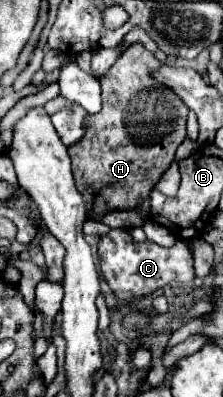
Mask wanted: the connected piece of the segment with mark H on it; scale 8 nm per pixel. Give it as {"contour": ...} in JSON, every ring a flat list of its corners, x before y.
{"contour":[[134,43,116,59,110,71,98,79,102,87,102,111,86,115,84,137,68,147,76,187,88,203,88,219,98,219,100,215,116,209,134,209,138,205,138,197,146,197,152,185,170,167,176,147,186,137,188,107,164,85,156,87,158,83,150,77,150,71,158,69,158,65,160,61,152,51,142,43]]}

